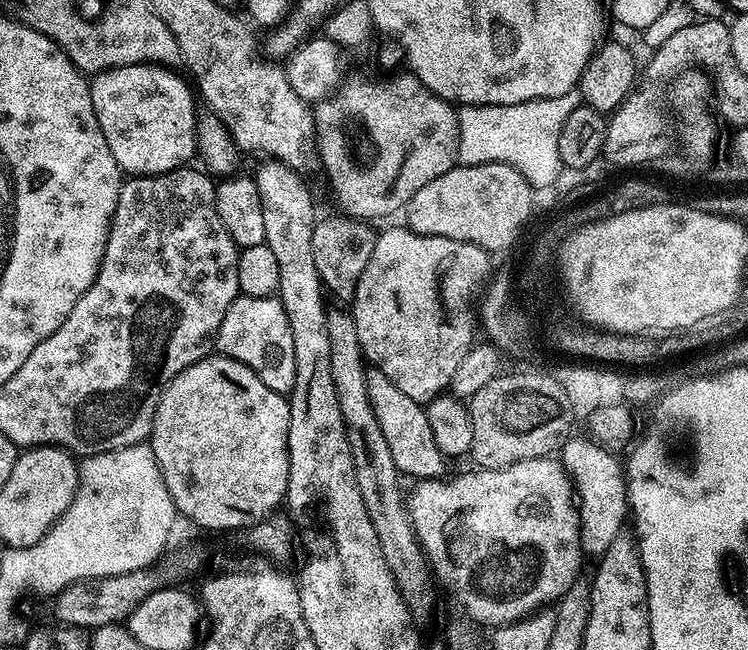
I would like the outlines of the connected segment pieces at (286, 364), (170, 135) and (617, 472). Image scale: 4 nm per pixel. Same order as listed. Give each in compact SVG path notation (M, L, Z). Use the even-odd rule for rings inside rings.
M237 296L230 310L226 310L222 326L218 326L214 348L219 355L242 362L242 366L250 366L250 370L254 370L254 374L258 374L258 378L270 386L270 390L281 394L291 393L296 381L294 334L290 334L286 310L276 296Z
M127 64L91 77L94 114L121 173L157 176L185 167L191 161L188 159L196 156L198 108L192 102L194 92L189 81L180 74L159 64Z
M569 438L564 441L562 447L559 449L558 452L558 459L561 464L564 466L564 471L568 474L568 479L572 481L574 485L574 491L576 494L576 498L578 501L578 507L580 509L580 547L583 549L585 553L588 552L593 558L599 558L603 556L604 551L610 546L610 542L614 542L614 538L616 536L621 535L622 528L620 526L623 524L624 519L629 519L630 516L630 505L628 503L628 481L626 479L626 468L623 463L620 464L618 461L615 460L613 453L609 451L609 449L604 448L603 445L597 443L596 440L592 438L586 438L586 440L575 440L575 438Z

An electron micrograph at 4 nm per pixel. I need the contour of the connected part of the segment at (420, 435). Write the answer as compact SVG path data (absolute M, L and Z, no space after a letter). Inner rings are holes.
M369 367L365 371L364 381L374 418L378 420L378 426L386 438L386 446L390 446L390 455L394 458L397 473L405 477L416 476L420 480L443 477L446 458L438 446L434 446L434 434L430 434L425 405L414 402L410 394L398 390L398 386L394 386L394 382L390 382L390 378L386 378L386 374L377 368Z

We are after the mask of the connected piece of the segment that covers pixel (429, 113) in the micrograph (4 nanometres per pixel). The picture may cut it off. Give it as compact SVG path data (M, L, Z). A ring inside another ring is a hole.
M396 74L396 84L388 84L384 78L380 78L380 88L376 88L376 92L372 92L372 104L368 104L368 108L364 108L364 104L360 104L360 108L356 108L356 112L360 112L360 116L356 116L356 120L360 120L360 132L356 132L356 136L348 136L348 148L344 148L344 164L340 164L340 168L332 168L332 177L326 180L327 187L332 188L337 202L340 203L339 211L343 215L355 216L358 220L369 222L377 222L376 220L382 219L383 216L392 216L399 208L401 211L407 206L410 198L414 194L418 194L418 190L422 190L422 186L426 186L426 182L434 182L434 178L446 174L446 170L457 167L460 154L460 117L457 109L449 101L443 100L441 96L431 92L417 76Z

